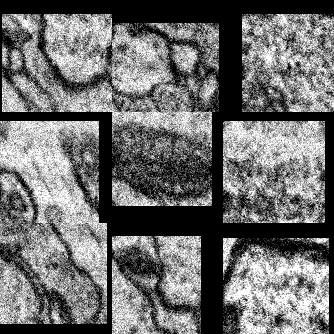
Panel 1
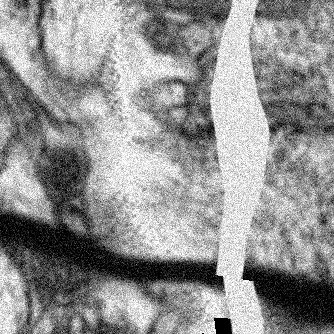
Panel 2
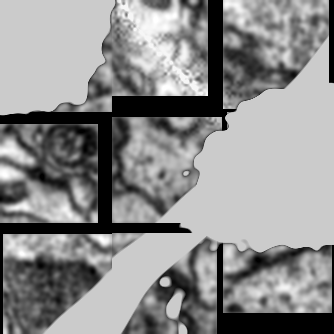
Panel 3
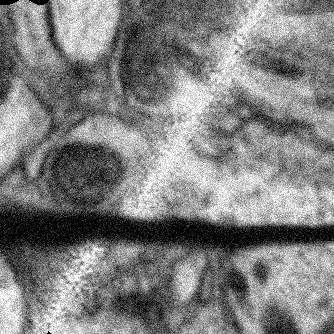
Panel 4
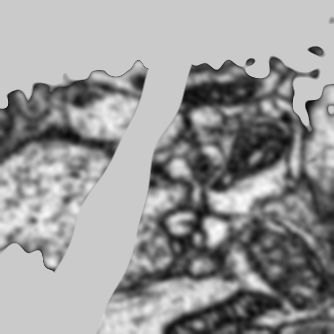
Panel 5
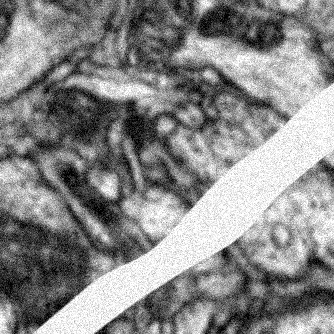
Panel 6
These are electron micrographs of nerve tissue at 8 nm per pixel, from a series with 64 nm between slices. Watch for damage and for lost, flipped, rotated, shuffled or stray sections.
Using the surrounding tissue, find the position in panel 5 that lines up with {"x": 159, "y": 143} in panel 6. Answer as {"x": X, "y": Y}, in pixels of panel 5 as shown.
{"x": 174, "y": 180}

